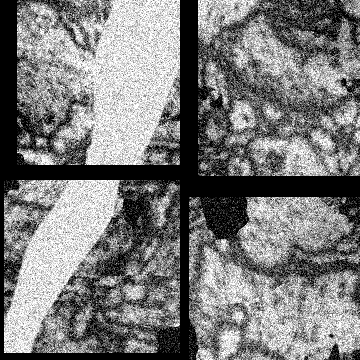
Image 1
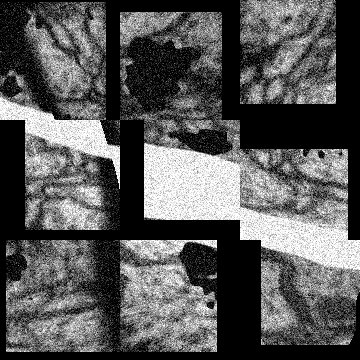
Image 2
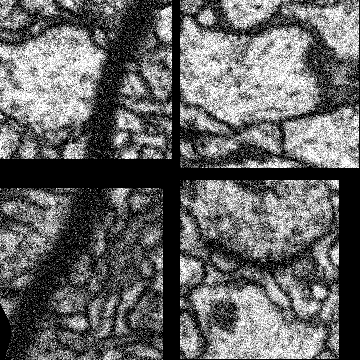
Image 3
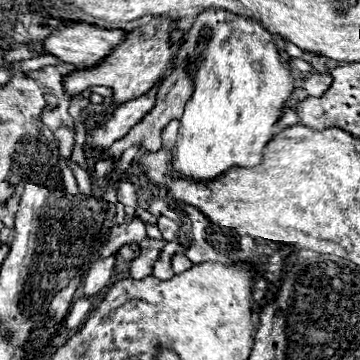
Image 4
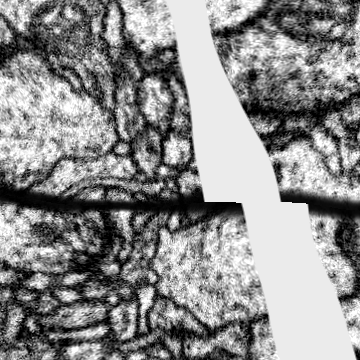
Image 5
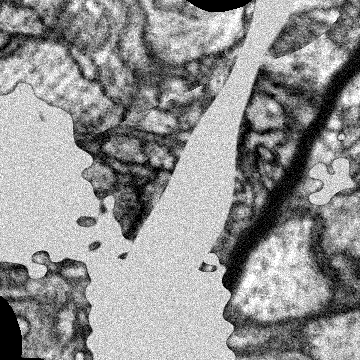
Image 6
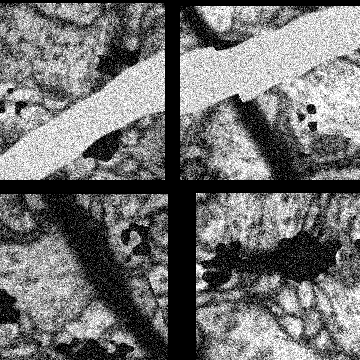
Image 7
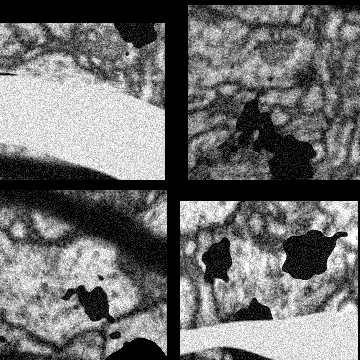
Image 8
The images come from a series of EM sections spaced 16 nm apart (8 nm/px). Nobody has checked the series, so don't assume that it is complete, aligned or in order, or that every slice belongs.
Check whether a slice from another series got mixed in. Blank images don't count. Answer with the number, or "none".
4

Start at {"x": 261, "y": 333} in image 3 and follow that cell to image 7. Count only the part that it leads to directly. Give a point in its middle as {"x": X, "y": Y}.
{"x": 246, "y": 352}

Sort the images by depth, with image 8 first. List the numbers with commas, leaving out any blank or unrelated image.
8, 3, 5, 1, 6, 7, 2

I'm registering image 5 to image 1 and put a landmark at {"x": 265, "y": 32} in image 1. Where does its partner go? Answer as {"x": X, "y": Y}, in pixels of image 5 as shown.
{"x": 272, "y": 36}

